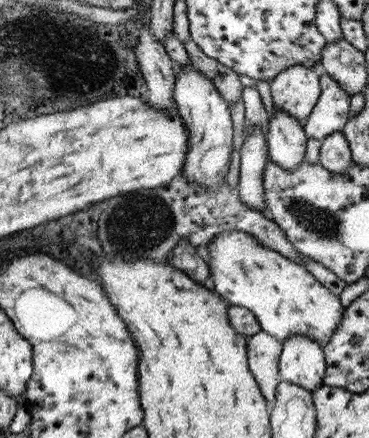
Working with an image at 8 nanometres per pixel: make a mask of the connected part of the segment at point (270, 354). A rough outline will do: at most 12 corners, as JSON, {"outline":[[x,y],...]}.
{"outline":[[262,330],[247,338],[246,365],[268,404],[282,380],[281,342]]}

